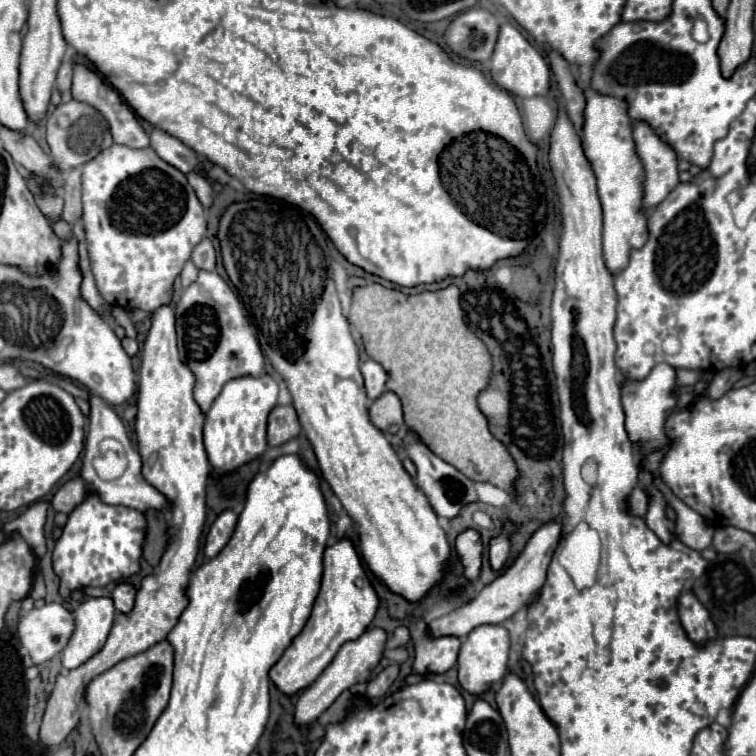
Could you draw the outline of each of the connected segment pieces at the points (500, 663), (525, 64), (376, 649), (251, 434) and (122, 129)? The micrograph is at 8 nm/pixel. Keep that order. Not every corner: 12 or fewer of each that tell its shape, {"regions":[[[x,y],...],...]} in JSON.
{"regions":[[[476,626],[460,648],[458,680],[486,692],[508,672],[510,632]],[[500,26],[492,80],[516,96],[548,94],[544,56]],[[386,630],[346,642],[296,704],[310,724],[352,684],[368,682]],[[270,374],[232,378],[206,412],[212,472],[266,452]],[[84,64],[74,66],[72,98],[94,106],[116,144],[150,146],[140,118]]]}

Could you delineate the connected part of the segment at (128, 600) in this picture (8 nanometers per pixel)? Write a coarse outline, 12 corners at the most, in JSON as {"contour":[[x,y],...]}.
{"contour":[[120,582],[112,592],[116,610],[130,612],[136,588]]}

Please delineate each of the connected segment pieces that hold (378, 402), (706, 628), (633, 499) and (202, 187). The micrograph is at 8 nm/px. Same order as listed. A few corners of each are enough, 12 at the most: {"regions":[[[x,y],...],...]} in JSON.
{"regions":[[[394,392],[370,406],[370,420],[384,432],[402,428],[402,406]],[[692,592],[680,596],[680,620],[696,644],[716,638],[708,610]],[[640,486],[628,498],[634,516],[646,516],[648,492]],[[196,172],[188,174],[188,182],[196,188],[204,206],[212,204],[212,186]]]}

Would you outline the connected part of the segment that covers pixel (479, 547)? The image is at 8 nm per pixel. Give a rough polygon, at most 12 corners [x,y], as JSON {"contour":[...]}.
{"contour":[[466,528],[456,536],[456,554],[464,578],[480,574],[482,536]]}

